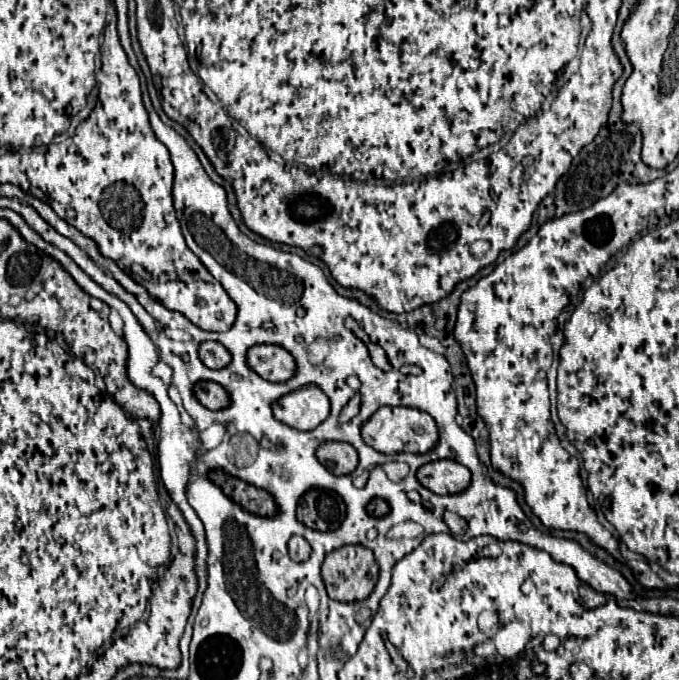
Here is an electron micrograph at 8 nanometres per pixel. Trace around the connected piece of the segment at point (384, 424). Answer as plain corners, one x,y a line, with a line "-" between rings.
379,407
363,425
361,425
361,437
363,441
385,453
385,455
393,455
393,453
427,453
435,447
437,439
439,439
439,429
437,423
433,421
433,417
425,411
413,409
413,407

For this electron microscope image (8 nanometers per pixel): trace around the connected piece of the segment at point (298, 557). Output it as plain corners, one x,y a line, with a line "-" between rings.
293,535
293,537
289,539
289,557
291,557
293,561
305,561
305,559
309,559
309,555
311,555
309,543
307,543
303,537

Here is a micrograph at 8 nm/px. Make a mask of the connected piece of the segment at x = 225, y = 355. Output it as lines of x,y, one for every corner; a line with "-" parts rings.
203,341
199,345
199,359
209,367
209,369
223,369
229,365
229,351
217,343
217,341

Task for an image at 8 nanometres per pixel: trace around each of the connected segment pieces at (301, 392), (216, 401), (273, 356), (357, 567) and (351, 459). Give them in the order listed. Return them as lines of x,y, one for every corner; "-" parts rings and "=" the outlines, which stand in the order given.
303,385
279,397
271,409
277,421
299,431
309,431
327,419
329,397
317,385
=
197,381
193,385
195,397
201,405
205,405
207,409
221,409
229,405
229,395
225,395
225,389
219,383
213,381
=
253,345
247,351
247,365
267,381
287,381
295,373
295,361
279,345
=
343,545
331,553
325,555
325,561
321,565
321,577
327,587
327,595
335,601
359,601
367,599
377,583
379,577
379,565
373,557
373,551
363,545
=
325,441
317,447
319,463
329,469
333,475
349,475
355,471
359,457
357,451
349,443
341,441

